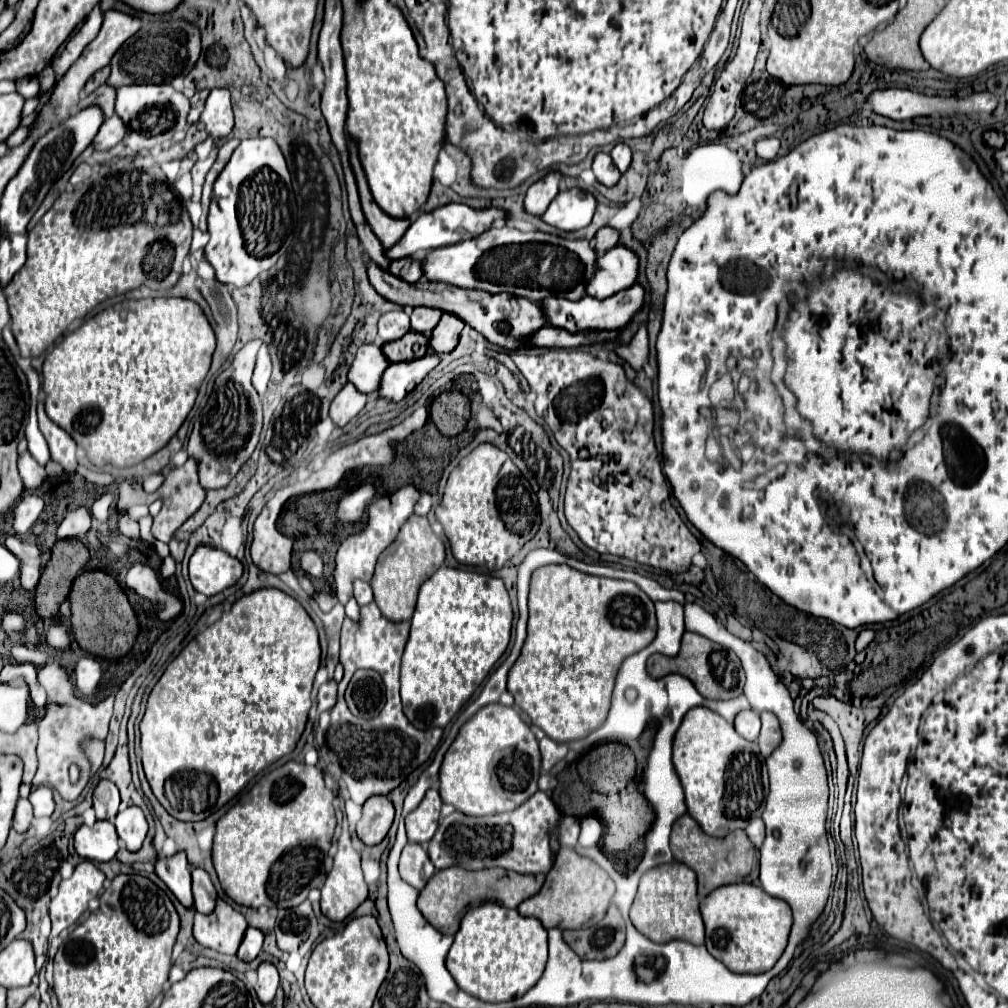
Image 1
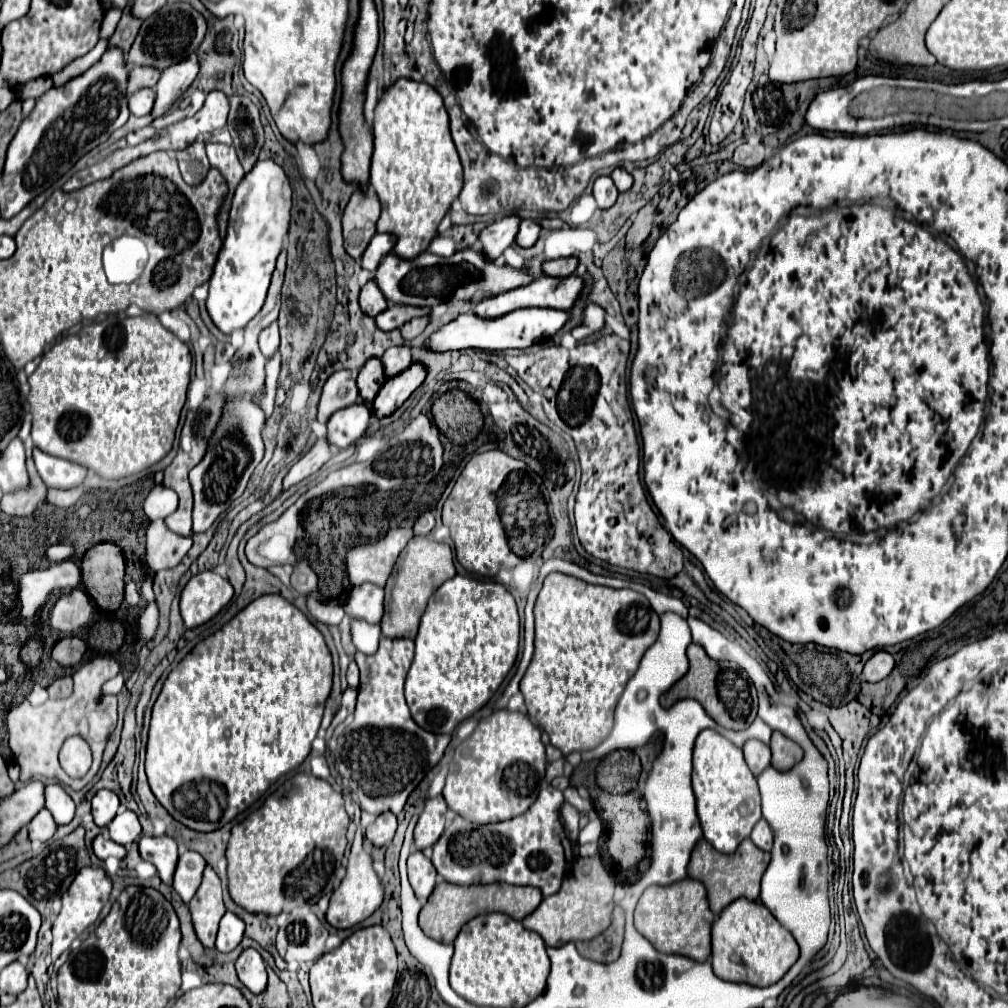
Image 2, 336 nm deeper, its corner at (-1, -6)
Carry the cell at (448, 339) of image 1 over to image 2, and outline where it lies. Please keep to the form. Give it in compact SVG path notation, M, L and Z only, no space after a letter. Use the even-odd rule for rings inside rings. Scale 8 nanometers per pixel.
M414 363L410 369L398 375L398 379L388 379L372 401L374 417L382 419L386 415L392 415L412 395L412 391L422 385L424 377L426 369L420 363Z

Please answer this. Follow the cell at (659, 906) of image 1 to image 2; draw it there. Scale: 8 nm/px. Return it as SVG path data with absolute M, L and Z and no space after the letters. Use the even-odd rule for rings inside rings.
M682 879L666 887L648 887L634 911L634 927L658 949L660 953L676 953L694 961L710 957L710 929L714 915L708 907L706 889L694 879Z

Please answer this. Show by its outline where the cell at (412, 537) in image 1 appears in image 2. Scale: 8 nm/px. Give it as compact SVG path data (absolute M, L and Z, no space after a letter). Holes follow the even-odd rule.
M412 537L410 543L400 553L392 577L386 585L386 601L384 601L384 619L382 633L390 639L414 639L418 633L420 617L426 609L430 595L448 579L456 575L452 549L446 543L432 541L430 537Z

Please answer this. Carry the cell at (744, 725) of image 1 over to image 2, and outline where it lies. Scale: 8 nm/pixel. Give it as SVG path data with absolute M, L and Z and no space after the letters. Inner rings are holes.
M750 739L744 745L744 759L754 775L760 775L766 767L770 767L770 747L764 743L758 743L756 739Z

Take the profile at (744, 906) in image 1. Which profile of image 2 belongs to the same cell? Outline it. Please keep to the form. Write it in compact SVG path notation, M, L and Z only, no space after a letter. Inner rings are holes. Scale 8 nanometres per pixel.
M748 899L730 903L712 925L712 969L724 981L768 987L780 981L798 961L798 943L770 911Z

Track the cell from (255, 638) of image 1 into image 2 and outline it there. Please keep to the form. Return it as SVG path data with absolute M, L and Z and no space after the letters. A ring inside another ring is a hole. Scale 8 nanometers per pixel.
M284 597L254 599L218 633L200 641L168 675L152 709L146 747L152 793L176 821L194 831L224 827L258 801L280 775L308 757L330 691L332 657L322 633Z

